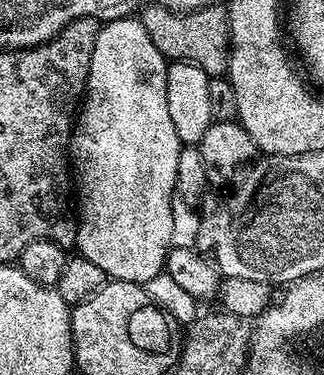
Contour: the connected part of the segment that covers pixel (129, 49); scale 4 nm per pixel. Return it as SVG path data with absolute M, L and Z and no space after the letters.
M139 18L110 19L101 26L98 37L94 41L94 57L90 57L90 73L88 86L82 100L82 110L77 114L72 128L70 144L70 167L75 172L74 179L78 184L78 226L76 228L76 247L86 261L94 261L98 269L104 271L109 280L121 279L141 285L150 281L150 277L161 274L165 270L165 260L173 246L172 240L172 195L177 190L176 174L178 159L182 148L178 133L174 133L174 125L170 121L170 109L166 106L166 73L169 64L164 55L158 53L154 41L150 41L146 29L142 29Z

